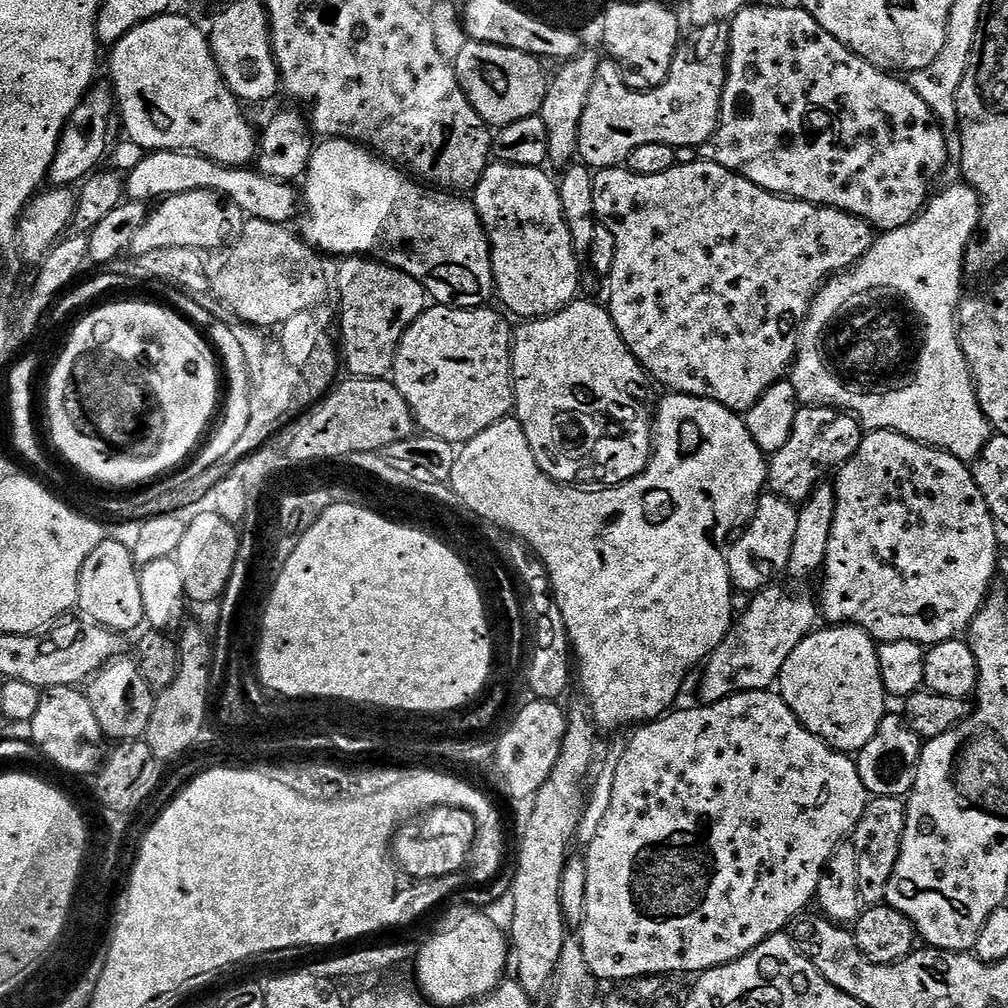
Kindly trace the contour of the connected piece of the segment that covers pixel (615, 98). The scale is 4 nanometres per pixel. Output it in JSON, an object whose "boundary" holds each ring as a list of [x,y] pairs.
{"boundary":[[[727,23],[695,29],[696,37],[676,49],[676,61],[666,83],[649,92],[635,92],[625,86],[615,67],[601,67],[581,118],[579,159],[588,168],[599,170],[623,165],[638,146],[650,142],[669,144],[674,149],[699,149],[720,127],[729,31]]]}

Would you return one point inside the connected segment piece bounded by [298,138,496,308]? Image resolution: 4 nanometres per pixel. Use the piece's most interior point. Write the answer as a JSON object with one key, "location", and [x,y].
{"location":[360,205]}

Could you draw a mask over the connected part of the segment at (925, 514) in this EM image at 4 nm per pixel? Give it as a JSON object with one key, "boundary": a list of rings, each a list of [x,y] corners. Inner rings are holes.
{"boundary":[[[890,430],[868,432],[864,441],[858,446],[854,455],[838,469],[834,476],[836,489],[836,517],[830,534],[828,557],[824,560],[822,581],[824,580],[824,597],[819,597],[818,608],[829,625],[854,624],[868,632],[872,639],[880,644],[890,642],[914,642],[931,646],[938,642],[946,642],[963,637],[971,629],[972,619],[984,607],[993,587],[992,579],[996,576],[996,531],[998,525],[992,512],[986,506],[986,498],[982,498],[982,490],[978,490],[976,479],[972,477],[972,469],[965,461],[954,454],[944,452],[941,448],[933,448],[930,444],[920,444],[917,440],[906,438]]]}

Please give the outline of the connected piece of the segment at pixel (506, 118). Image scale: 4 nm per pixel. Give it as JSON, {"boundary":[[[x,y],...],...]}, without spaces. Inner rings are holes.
{"boundary":[[[469,43],[466,49],[468,60],[468,80],[466,76],[466,91],[468,103],[474,106],[476,113],[489,126],[503,126],[513,124],[527,116],[535,116],[543,106],[546,91],[546,78],[540,69],[541,61],[535,56],[527,56],[524,52],[510,50],[493,44]]]}

